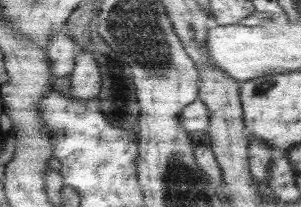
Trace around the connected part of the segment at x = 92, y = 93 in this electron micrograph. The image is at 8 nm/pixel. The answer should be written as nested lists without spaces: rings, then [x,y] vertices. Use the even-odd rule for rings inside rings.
[[[79,49],[74,60],[73,72],[69,75],[71,87],[68,94],[73,96],[75,101],[91,101],[97,99],[101,91],[101,73],[99,65],[90,49]]]

